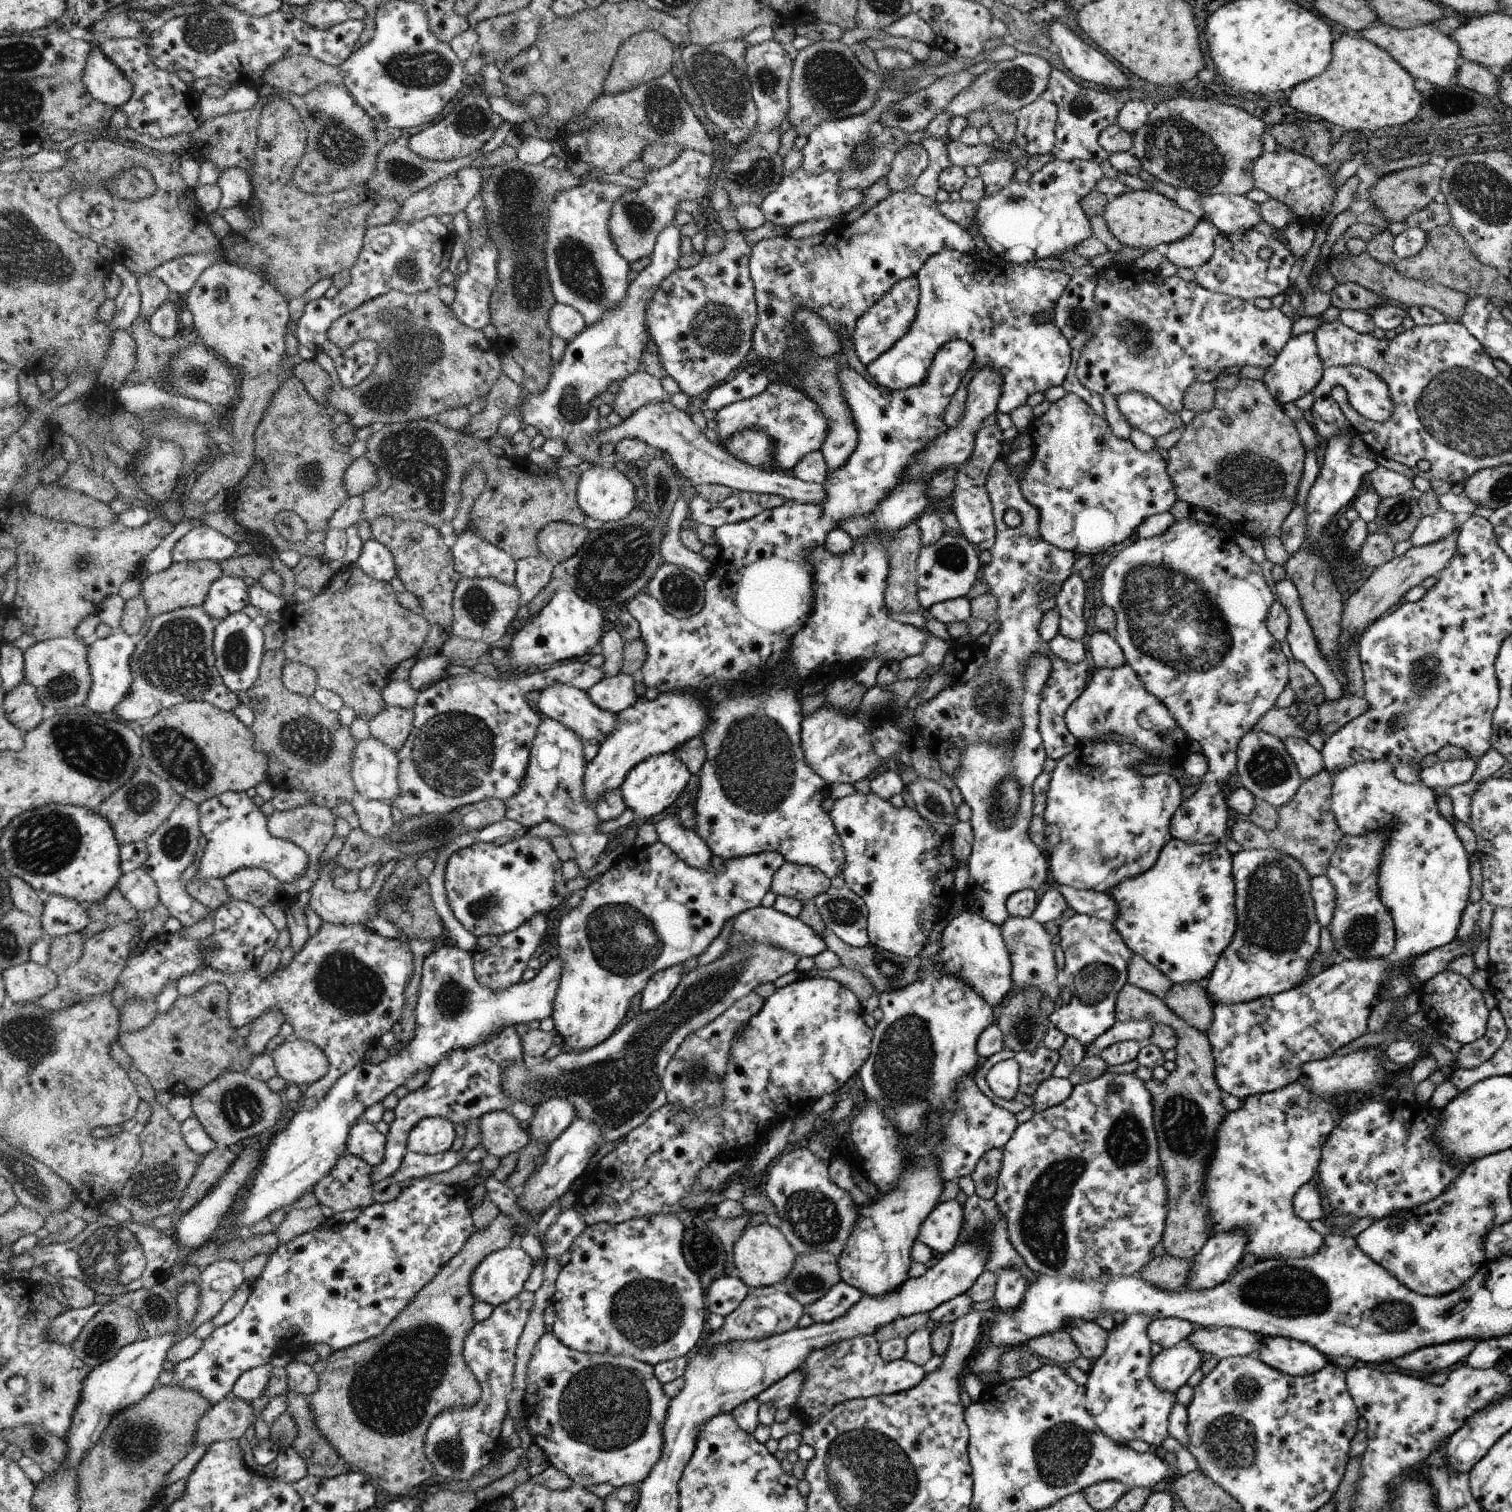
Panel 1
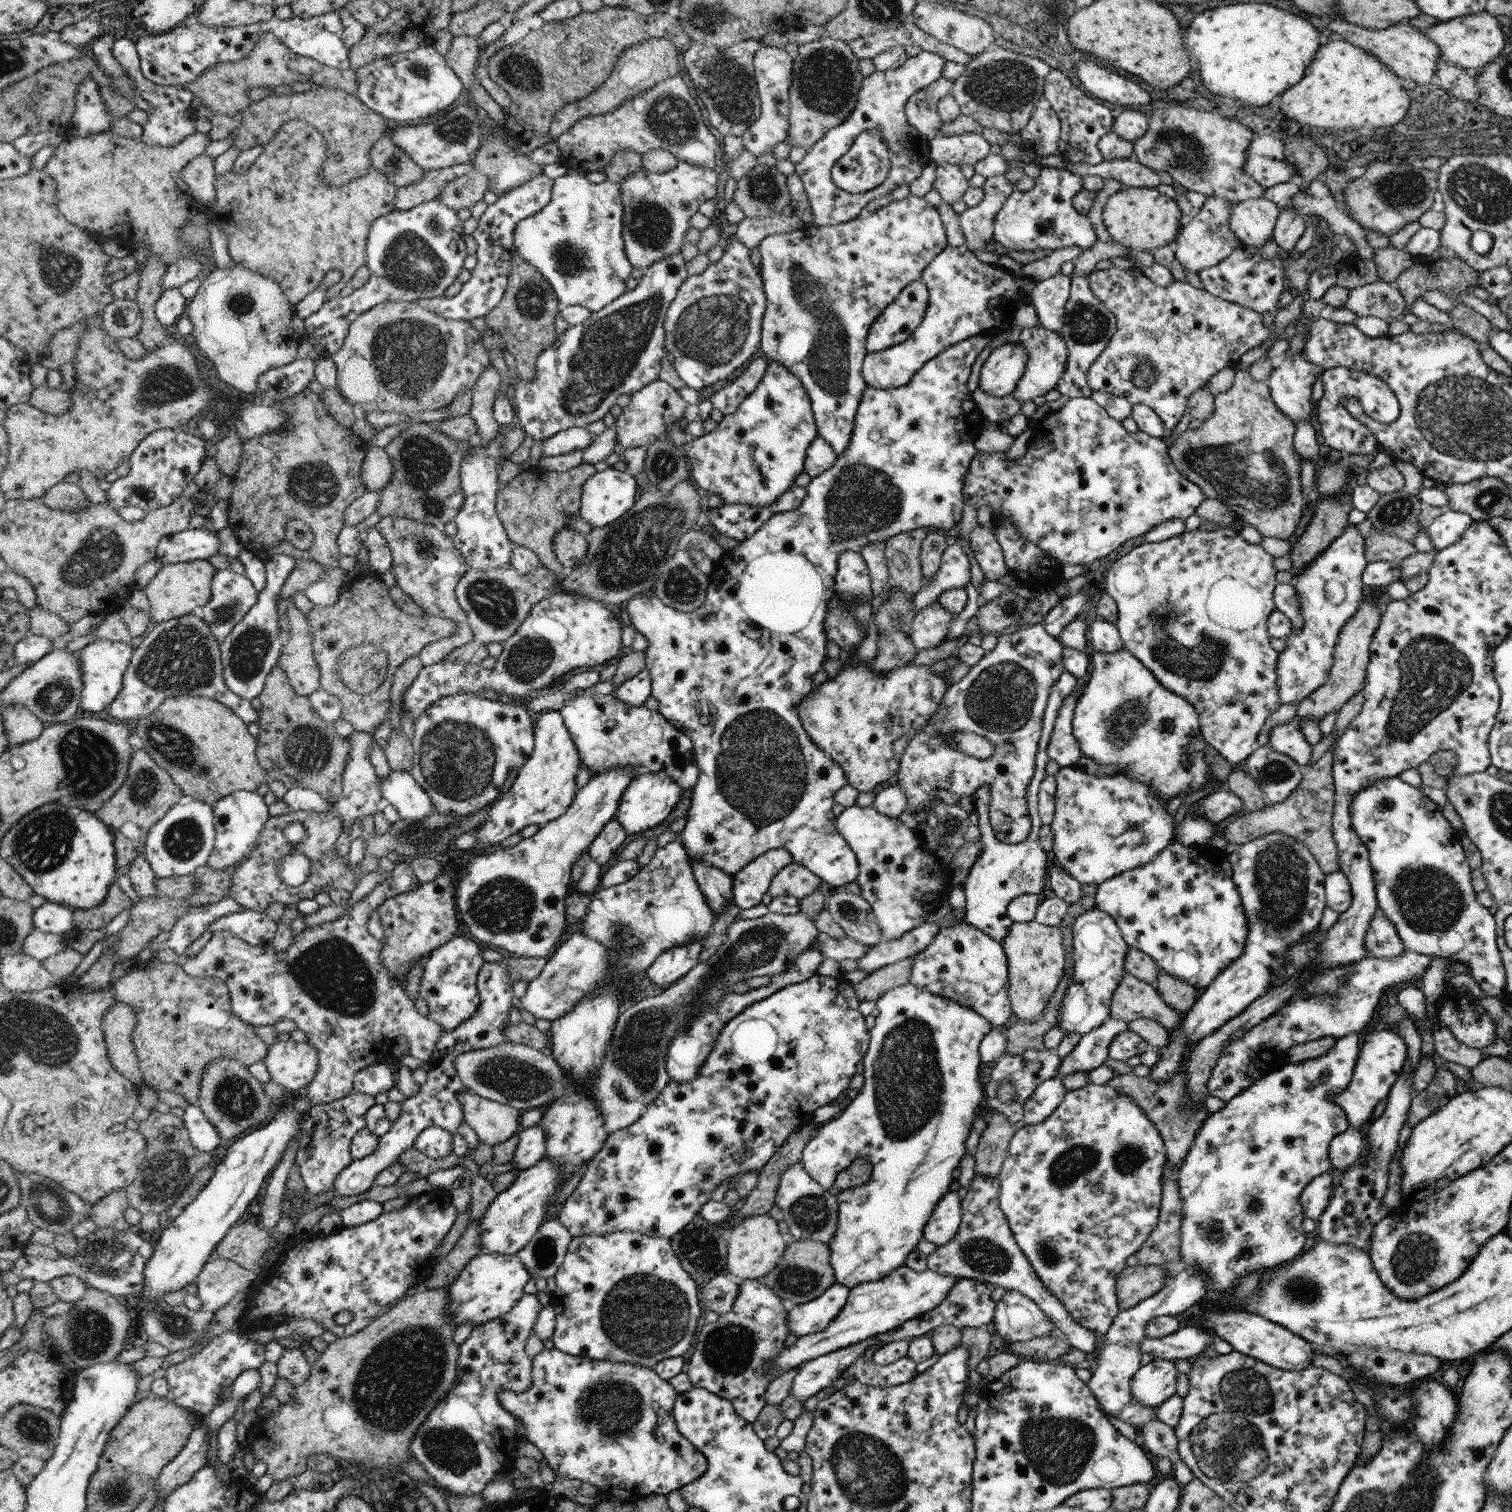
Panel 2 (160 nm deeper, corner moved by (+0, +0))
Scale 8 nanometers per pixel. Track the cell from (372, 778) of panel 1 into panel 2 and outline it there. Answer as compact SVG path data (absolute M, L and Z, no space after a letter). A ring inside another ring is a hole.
M392 771L379 782L383 796L406 822L419 823L434 811L429 794L414 780L411 773Z

